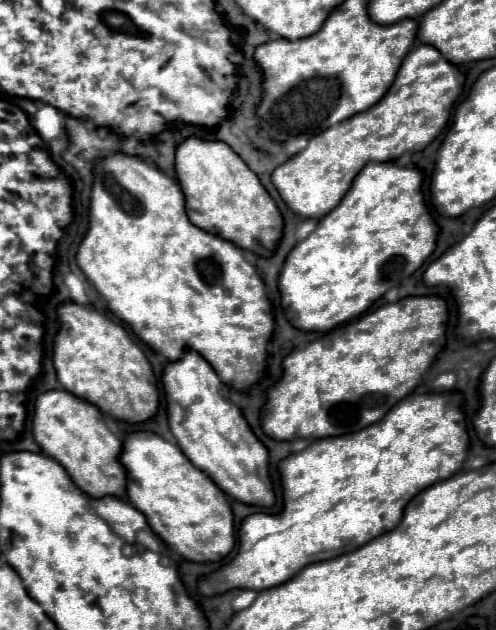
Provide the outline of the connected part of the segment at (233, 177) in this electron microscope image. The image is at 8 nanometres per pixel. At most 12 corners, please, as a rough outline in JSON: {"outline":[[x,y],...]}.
{"outline":[[181,139],[191,223],[269,257],[283,217],[227,143]]}

